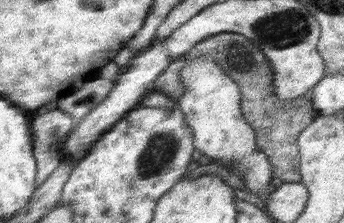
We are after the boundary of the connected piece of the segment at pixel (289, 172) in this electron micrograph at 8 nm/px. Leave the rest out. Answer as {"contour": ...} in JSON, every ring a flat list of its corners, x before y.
{"contour":[[238,33,216,34,199,42,180,59,174,61,164,73,152,84,148,92,160,90,174,100,178,100,184,92,183,83,179,72,183,66,192,59,211,56,228,72,242,92,243,119,254,129,255,143,259,151,267,156,272,165,273,178,280,178,284,183,298,183,302,179,302,170,299,164,298,140,299,135,318,115,313,107,313,94,308,91,295,99,272,98,276,96,273,87,273,70,267,56,261,48,254,44,248,37]]}

